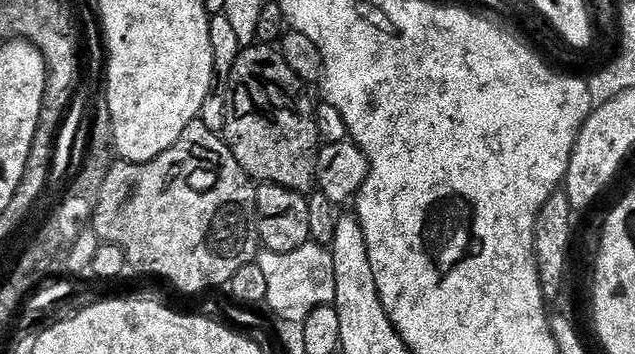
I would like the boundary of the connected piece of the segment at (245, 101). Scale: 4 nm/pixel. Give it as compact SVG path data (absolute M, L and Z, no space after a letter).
M254 46L240 50L231 69L224 138L250 179L309 193L317 182L317 152L323 146L313 103L276 46Z

